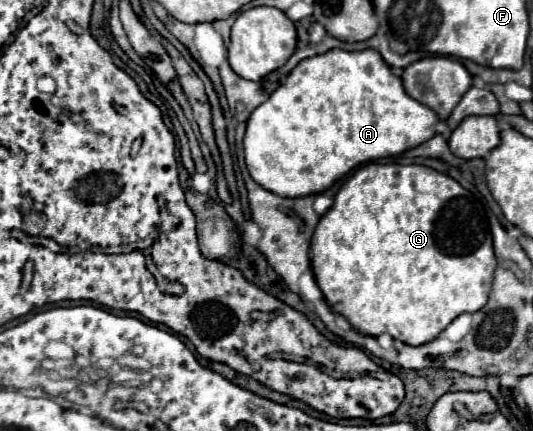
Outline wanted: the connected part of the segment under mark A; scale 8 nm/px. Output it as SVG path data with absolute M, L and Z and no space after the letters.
M328 50L302 60L286 76L286 82L252 112L244 136L246 166L250 176L262 184L262 188L278 196L298 198L320 194L360 164L396 156L428 142L436 134L438 122L440 118L436 112L406 94L402 78L390 72L390 66L378 56L378 52Z

